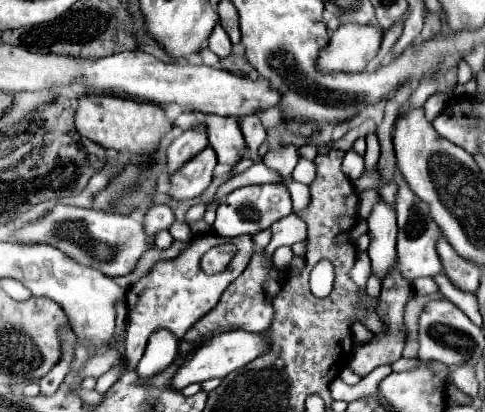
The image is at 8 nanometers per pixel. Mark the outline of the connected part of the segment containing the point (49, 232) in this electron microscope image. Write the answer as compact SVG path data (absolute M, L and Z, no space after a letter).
M55 206L53 212L29 226L23 226L17 232L19 242L47 242L63 250L67 256L79 260L81 264L93 266L107 276L127 276L135 270L139 258L147 252L149 244L145 244L145 228L141 222L119 216L107 214L89 208L75 208L75 206Z

